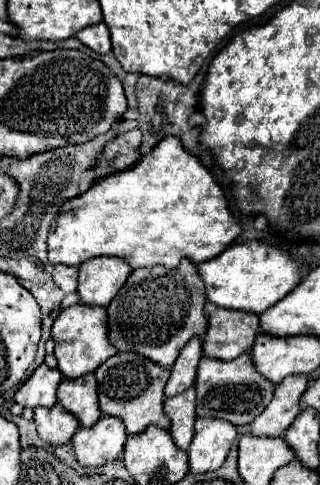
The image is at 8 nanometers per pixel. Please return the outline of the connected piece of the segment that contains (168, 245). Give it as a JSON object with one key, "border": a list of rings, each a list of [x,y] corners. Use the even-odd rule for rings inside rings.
{"border":[[[166,136],[156,144],[154,150],[142,154],[136,166],[98,180],[86,192],[64,204],[64,210],[60,210],[52,230],[48,232],[48,260],[52,264],[80,266],[96,256],[116,256],[128,262],[132,270],[152,268],[156,264],[176,268],[182,258],[200,264],[218,256],[238,238],[238,234],[240,224],[232,218],[218,182],[198,158],[182,150],[182,144],[176,136]]]}

